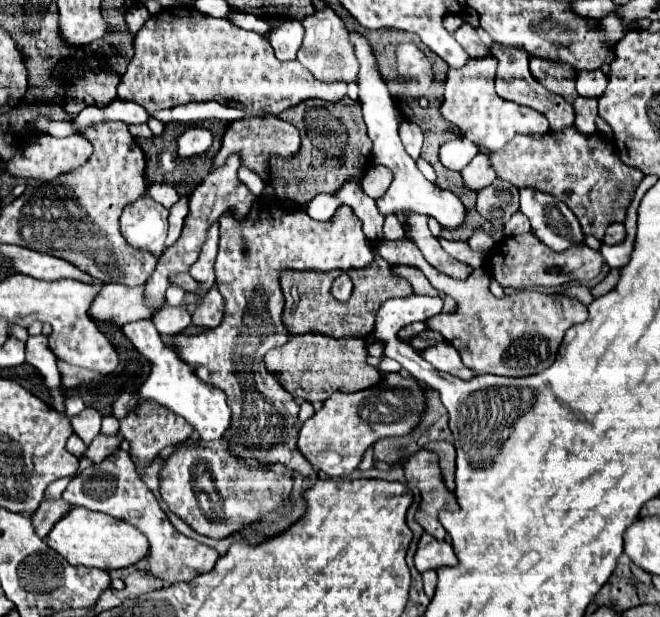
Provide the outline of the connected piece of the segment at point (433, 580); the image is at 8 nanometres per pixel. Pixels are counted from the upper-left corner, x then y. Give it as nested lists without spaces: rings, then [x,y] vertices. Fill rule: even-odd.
[[[427,571],[427,573],[423,573],[423,587],[425,587],[427,597],[433,597],[433,595],[435,595],[435,587],[437,587],[437,571]]]

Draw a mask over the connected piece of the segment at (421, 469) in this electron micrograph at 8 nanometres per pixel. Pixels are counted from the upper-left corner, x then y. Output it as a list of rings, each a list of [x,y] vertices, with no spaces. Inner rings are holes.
[[[417,451],[405,463],[405,477],[409,483],[417,485],[421,491],[421,505],[415,513],[417,523],[435,539],[443,541],[447,531],[439,523],[439,511],[455,511],[459,508],[454,492],[451,492],[441,475],[435,453],[431,451]]]

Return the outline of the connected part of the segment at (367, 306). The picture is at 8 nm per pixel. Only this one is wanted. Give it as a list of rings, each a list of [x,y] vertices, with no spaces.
[[[375,253],[375,263],[363,271],[349,271],[353,279],[353,293],[347,303],[339,303],[331,297],[329,289],[335,279],[333,273],[283,273],[281,275],[281,289],[285,295],[285,309],[283,309],[283,325],[293,333],[325,333],[325,335],[363,335],[367,337],[375,327],[375,315],[379,307],[389,297],[409,297],[411,285],[397,275],[391,275],[389,263],[385,263]]]

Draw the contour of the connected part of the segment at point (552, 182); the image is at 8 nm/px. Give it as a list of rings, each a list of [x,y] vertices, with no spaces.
[[[567,127],[561,133],[547,133],[547,137],[539,140],[519,134],[507,143],[507,147],[491,153],[491,161],[497,175],[515,187],[531,187],[549,193],[573,209],[595,207],[595,215],[577,215],[587,235],[601,241],[607,229],[603,239],[605,245],[619,245],[625,241],[627,231],[623,223],[617,221],[625,219],[625,209],[629,207],[635,185],[643,175],[641,171],[627,167],[619,159],[617,151],[603,143],[601,137],[581,135],[575,127]]]

